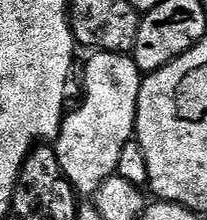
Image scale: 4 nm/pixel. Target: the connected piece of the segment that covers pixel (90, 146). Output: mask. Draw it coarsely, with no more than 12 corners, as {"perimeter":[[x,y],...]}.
{"perimeter":[[96,52],[54,147],[81,197],[116,175],[142,73]]}

